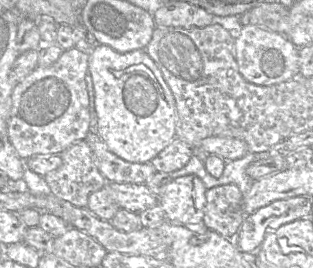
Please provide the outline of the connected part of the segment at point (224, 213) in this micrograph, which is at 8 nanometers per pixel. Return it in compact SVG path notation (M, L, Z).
M226 184L206 189L203 225L227 239L234 239L246 214L243 212L243 195L234 184Z

